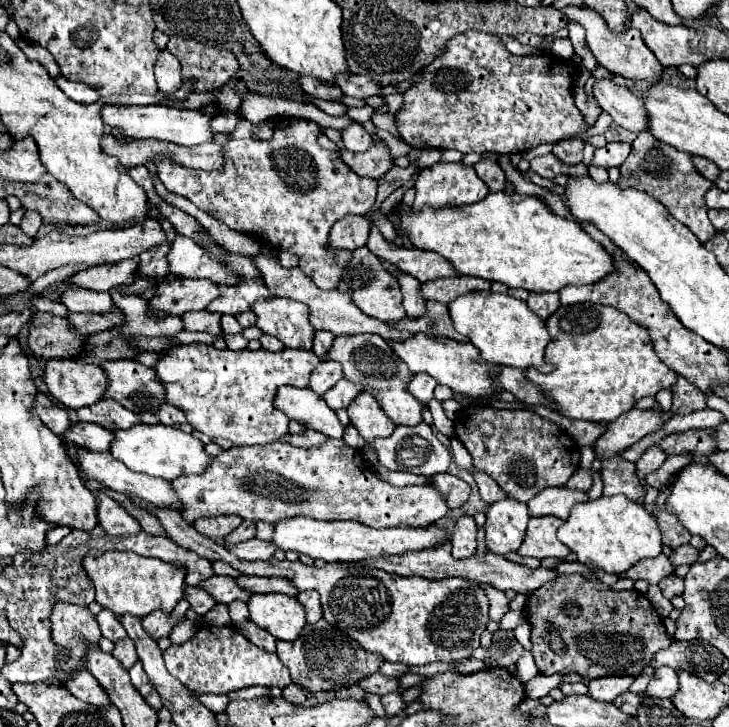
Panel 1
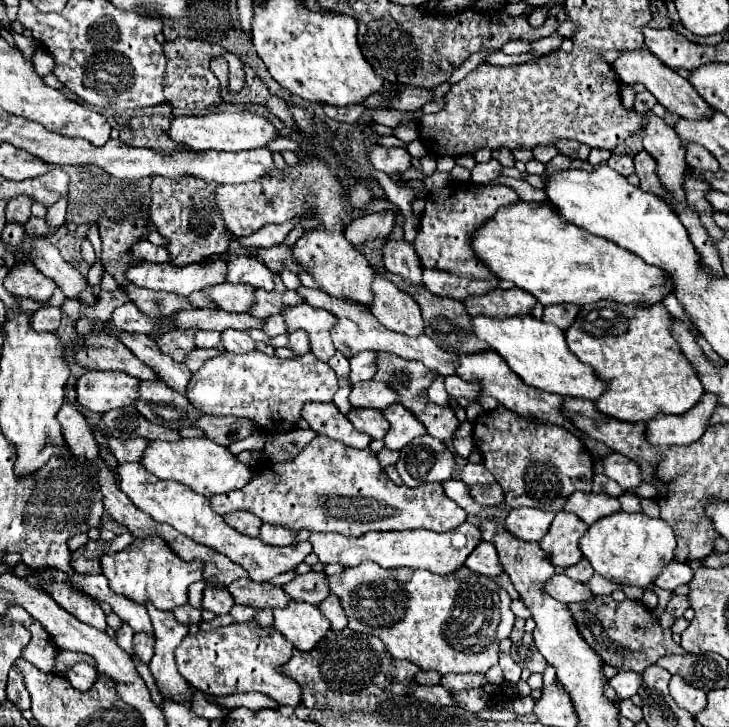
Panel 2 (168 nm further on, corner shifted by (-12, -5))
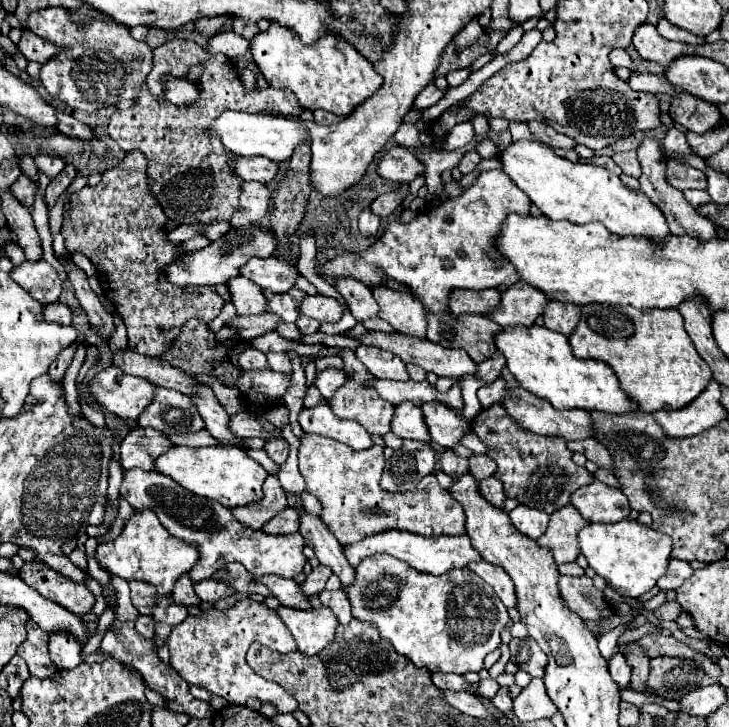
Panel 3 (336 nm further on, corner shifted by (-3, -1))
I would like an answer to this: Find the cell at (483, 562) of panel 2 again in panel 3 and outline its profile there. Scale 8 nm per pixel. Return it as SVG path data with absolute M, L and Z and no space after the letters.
M473 561L467 565L471 571L475 571L483 581L487 581L505 607L515 607L515 587L511 583L511 577L505 573L503 567L491 565L487 561Z

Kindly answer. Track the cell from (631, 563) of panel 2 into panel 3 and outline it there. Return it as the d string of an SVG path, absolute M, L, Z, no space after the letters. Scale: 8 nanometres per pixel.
M623 519L619 523L589 523L579 531L577 541L589 567L619 595L633 599L655 587L657 579L667 569L671 553L671 539L667 535L633 519Z

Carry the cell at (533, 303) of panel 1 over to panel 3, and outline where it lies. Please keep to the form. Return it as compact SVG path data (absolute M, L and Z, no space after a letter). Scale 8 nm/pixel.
M549 301L543 309L543 319L545 319L545 327L569 337L579 321L579 307L573 303Z

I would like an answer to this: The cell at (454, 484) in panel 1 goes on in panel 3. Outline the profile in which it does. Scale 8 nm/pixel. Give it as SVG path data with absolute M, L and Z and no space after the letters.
M487 477L483 481L479 481L479 493L495 507L503 507L505 501L505 493L503 493L503 485L499 483L499 479L495 477Z

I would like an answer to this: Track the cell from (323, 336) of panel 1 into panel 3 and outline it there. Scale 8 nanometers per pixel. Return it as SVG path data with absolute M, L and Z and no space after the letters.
M329 367L329 369L325 369L325 371L321 371L321 373L317 375L315 385L317 385L317 389L321 391L321 395L325 397L325 401L329 401L329 399L335 395L335 391L337 391L345 381L347 381L347 375L345 375L343 369Z

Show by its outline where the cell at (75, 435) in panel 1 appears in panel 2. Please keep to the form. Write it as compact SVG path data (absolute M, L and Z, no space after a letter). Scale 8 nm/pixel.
M108 437L110 453L118 459L118 463L142 461L148 443L150 443L148 439L130 439L130 441L122 441L122 439L112 439L112 437Z

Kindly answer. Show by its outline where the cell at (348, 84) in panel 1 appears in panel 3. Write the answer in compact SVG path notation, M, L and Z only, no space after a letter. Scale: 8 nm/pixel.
M429 83L429 85L427 85L427 87L423 87L423 91L415 97L415 101L413 101L413 109L423 111L423 109L427 109L427 107L435 105L443 95L445 95L445 91L437 89L437 87L435 87L435 83Z

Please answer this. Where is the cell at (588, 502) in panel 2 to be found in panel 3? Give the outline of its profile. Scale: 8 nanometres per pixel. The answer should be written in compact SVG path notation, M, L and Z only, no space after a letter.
M597 479L591 485L577 489L571 495L571 505L581 513L583 519L601 523L623 521L631 511L623 491L609 487Z

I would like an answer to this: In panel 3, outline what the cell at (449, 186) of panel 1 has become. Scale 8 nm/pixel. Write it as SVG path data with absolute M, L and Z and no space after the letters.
M483 171L477 181L459 197L427 205L411 223L391 221L385 233L355 259L355 253L345 253L327 263L325 279L355 277L369 287L383 285L381 273L407 283L429 311L447 311L447 295L451 289L489 289L519 281L515 269L503 261L493 249L493 239L509 213L529 213L531 201L503 171Z

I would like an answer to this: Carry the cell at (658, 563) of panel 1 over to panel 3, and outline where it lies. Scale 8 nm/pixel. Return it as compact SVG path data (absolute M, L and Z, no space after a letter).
M669 559L669 567L665 571L665 575L657 581L657 587L667 591L667 589L677 589L685 583L687 577L693 575L693 569L687 561L681 561L681 559Z

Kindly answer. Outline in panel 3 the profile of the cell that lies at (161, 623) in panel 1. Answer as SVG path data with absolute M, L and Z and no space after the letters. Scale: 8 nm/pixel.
M183 575L183 579L179 579L179 583L175 583L175 589L173 589L171 597L177 605L183 605L183 607L199 605L199 597L195 595L193 583L187 579L187 575Z

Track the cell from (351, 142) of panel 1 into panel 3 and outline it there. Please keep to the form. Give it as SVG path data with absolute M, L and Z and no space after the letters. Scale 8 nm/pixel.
M393 147L381 157L377 165L377 173L389 181L411 183L419 173L423 173L423 165L407 149Z

